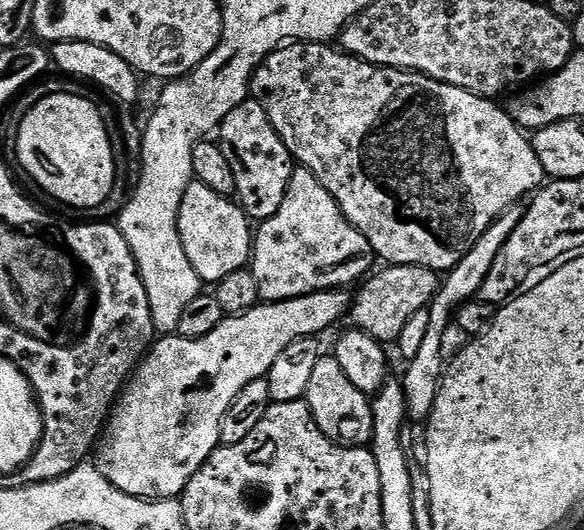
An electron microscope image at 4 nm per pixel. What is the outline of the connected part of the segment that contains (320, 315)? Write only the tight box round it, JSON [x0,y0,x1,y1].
[95,288,351,498]

